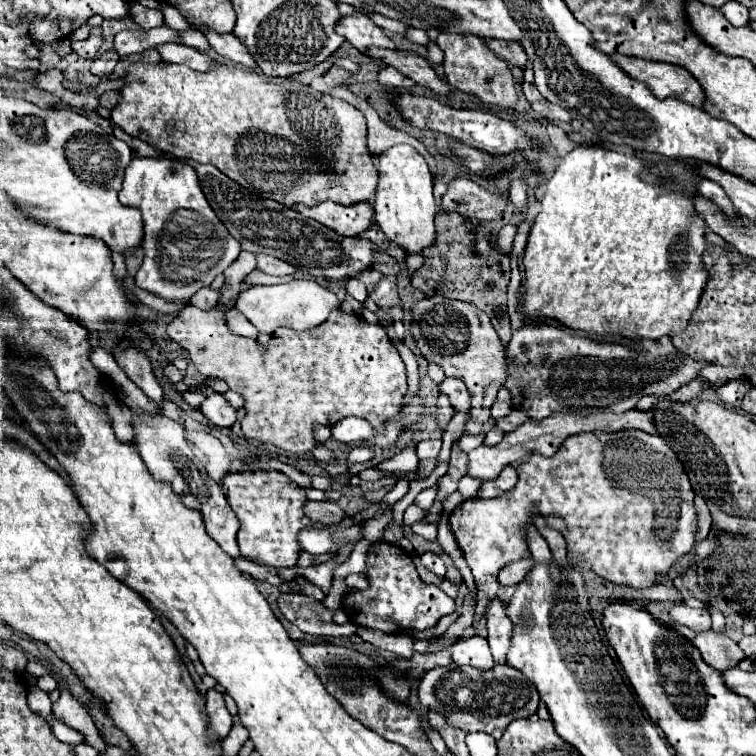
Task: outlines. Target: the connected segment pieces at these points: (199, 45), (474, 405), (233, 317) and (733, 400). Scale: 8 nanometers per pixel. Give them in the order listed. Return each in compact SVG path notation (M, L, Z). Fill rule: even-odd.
M189 29L189 31L181 31L181 43L183 45L189 45L189 47L193 47L193 49L199 49L199 51L205 51L205 49L209 49L209 43L207 43L207 39L203 37L203 33L201 31L197 31L197 29Z
M433 295L433 297L425 297L413 307L411 335L415 337L419 351L425 359L439 363L445 375L455 375L465 381L473 401L471 401L470 418L465 425L463 435L481 433L483 423L491 417L489 409L497 397L499 387L505 383L505 377L509 373L509 361L511 361L489 317L473 303Z
M237 309L227 311L225 317L227 317L227 323L229 323L229 327L231 327L233 333L243 335L243 337L249 337L249 339L257 339L257 333L259 333L259 331L251 325L251 321L249 321L245 315L241 315Z
M735 379L735 381L727 381L727 385L721 385L721 393L717 389L717 395L723 403L739 407L743 393L747 393L747 391L749 391L749 381L747 379Z

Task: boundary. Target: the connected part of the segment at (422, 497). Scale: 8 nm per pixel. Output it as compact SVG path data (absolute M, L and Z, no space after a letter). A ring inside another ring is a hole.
M437 483L431 487L431 489L425 489L425 491L421 491L419 495L417 495L417 505L419 507L431 507L433 505L433 501L437 499Z

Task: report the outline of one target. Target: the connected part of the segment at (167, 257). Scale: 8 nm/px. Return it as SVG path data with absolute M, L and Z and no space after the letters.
M135 157L125 169L119 201L139 209L143 215L141 249L145 257L137 271L137 287L165 301L189 301L199 289L209 287L241 253L239 241L227 233L227 227L209 207L193 167L183 165L177 159Z

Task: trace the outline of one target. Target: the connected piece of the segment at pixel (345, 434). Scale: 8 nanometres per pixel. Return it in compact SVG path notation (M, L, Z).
M347 417L339 421L331 431L333 431L333 439L347 445L373 439L373 427L365 419L359 419L359 417Z

